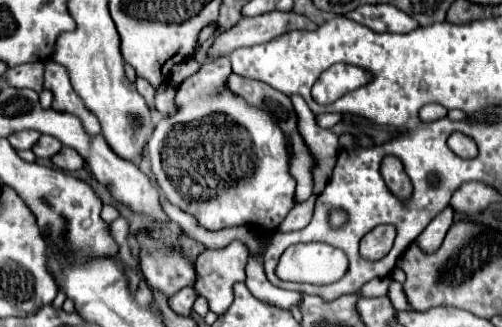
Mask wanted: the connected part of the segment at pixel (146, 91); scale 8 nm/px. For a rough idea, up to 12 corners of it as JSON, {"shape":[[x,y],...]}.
{"shape":[[138,77],[136,89],[154,109],[154,89],[150,83]]}

